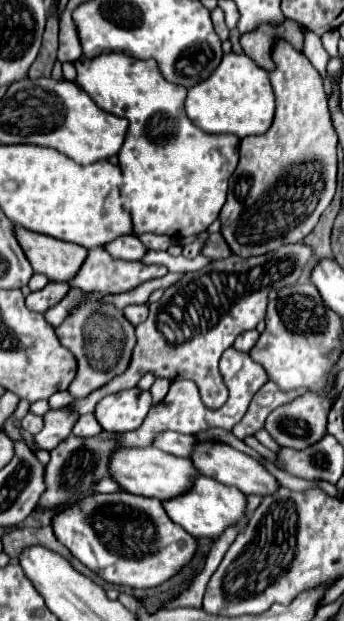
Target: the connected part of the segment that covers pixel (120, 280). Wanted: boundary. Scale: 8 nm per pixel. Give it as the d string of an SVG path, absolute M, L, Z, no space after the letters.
M92 248L88 250L88 256L76 276L68 280L68 286L76 286L88 292L96 290L102 294L122 294L134 290L146 280L162 276L166 276L166 266L118 260L112 258L104 248Z

